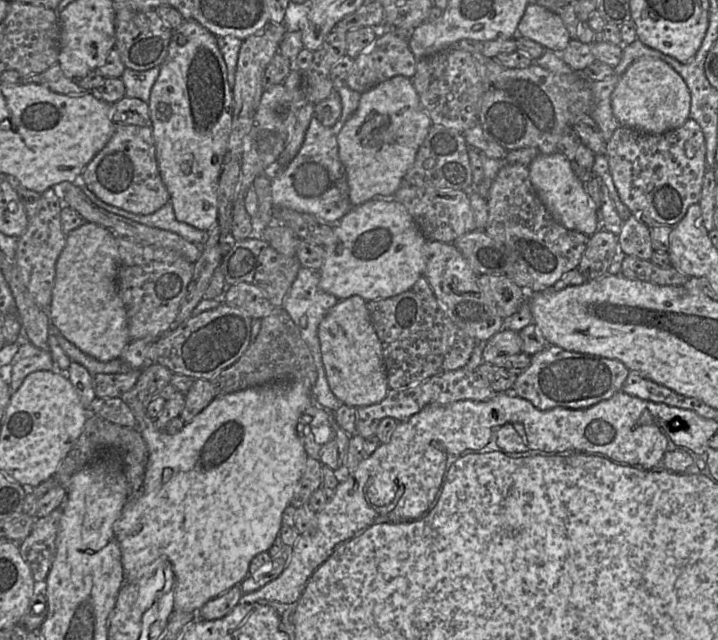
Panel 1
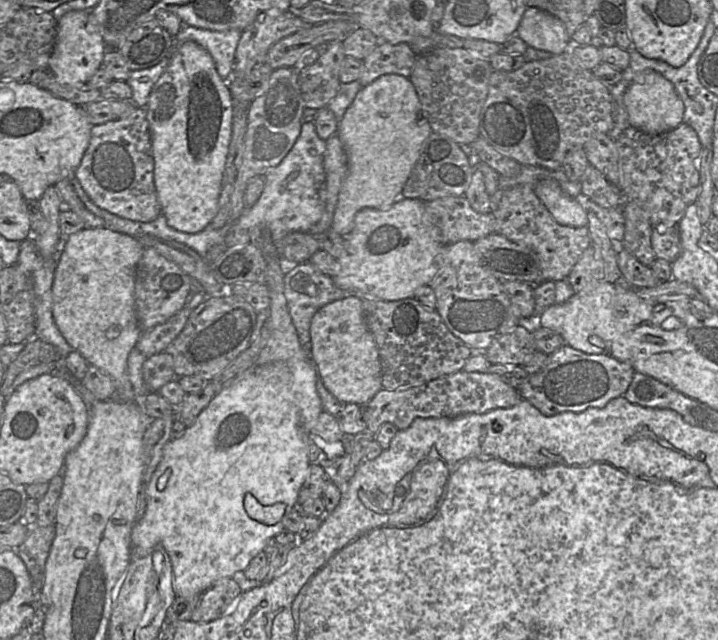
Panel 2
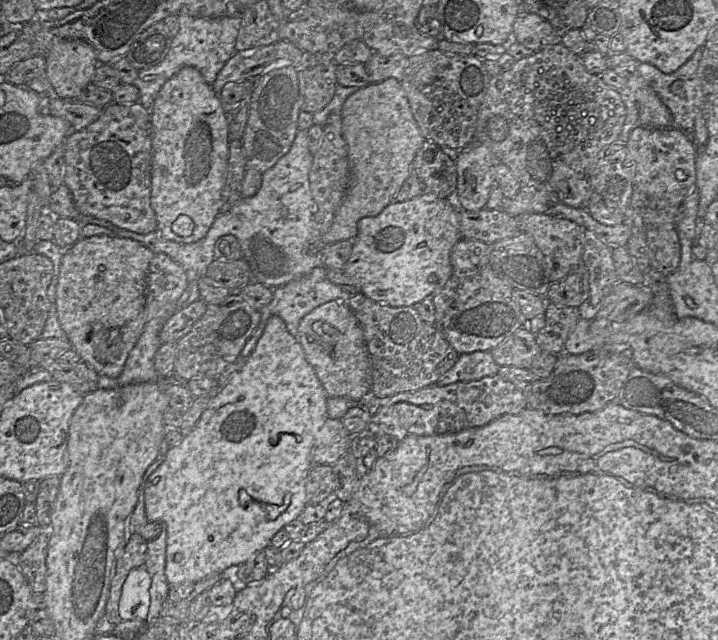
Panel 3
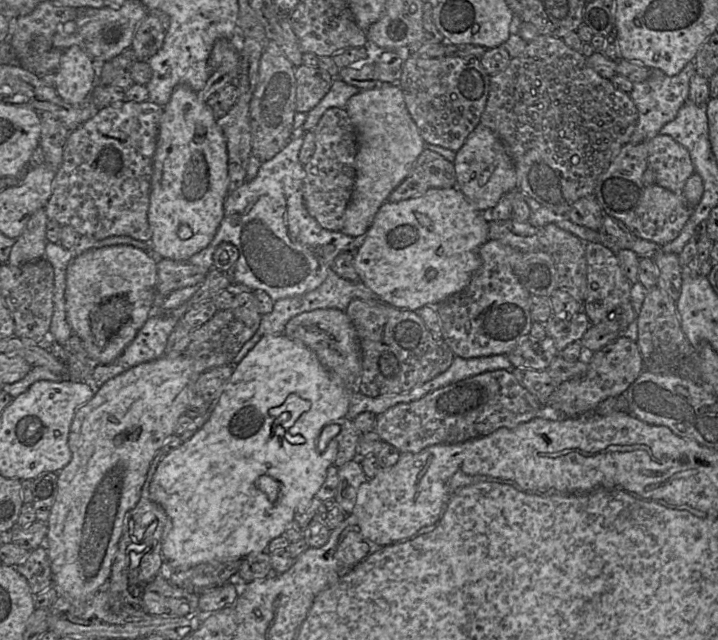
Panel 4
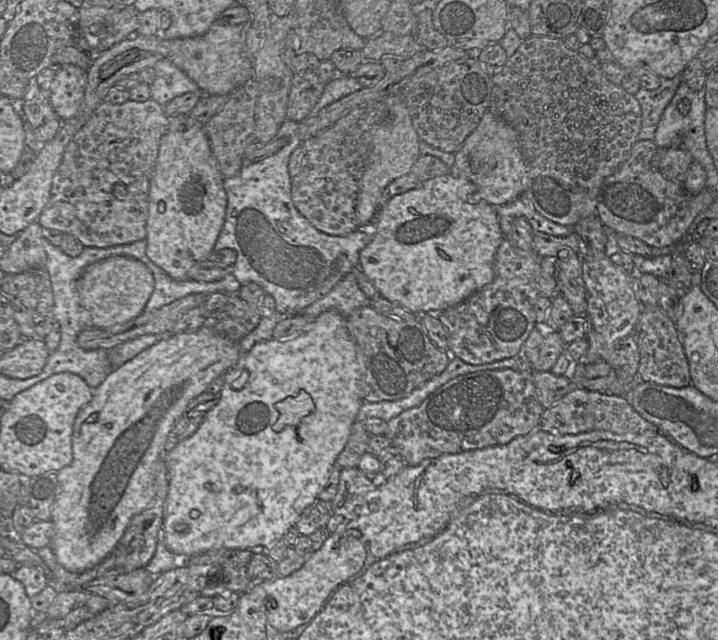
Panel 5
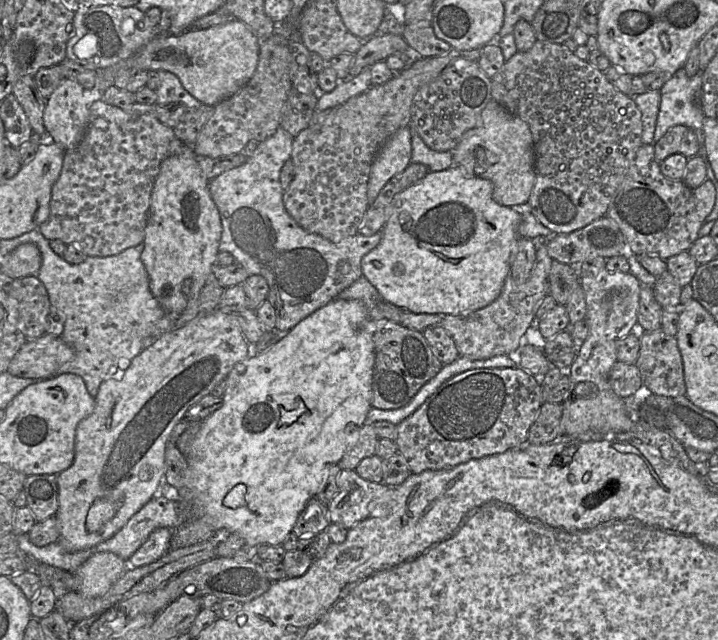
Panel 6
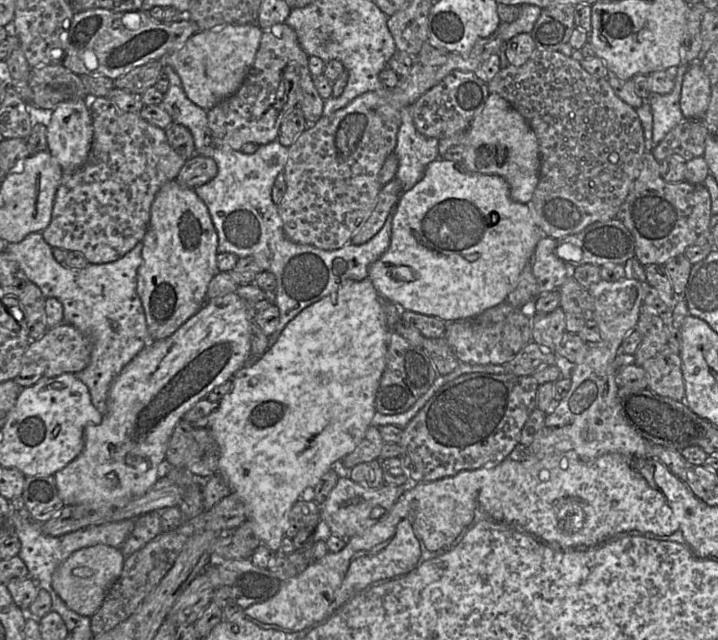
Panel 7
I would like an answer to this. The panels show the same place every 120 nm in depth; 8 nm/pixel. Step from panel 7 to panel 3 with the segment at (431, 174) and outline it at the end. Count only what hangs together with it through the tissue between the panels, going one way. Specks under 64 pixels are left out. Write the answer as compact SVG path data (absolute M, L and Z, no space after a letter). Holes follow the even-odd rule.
M413 198L390 203L378 216L364 217L358 222L358 234L344 271L360 286L366 297L391 307L415 306L427 296L438 293L451 277L451 252L462 239L457 211L448 199Z

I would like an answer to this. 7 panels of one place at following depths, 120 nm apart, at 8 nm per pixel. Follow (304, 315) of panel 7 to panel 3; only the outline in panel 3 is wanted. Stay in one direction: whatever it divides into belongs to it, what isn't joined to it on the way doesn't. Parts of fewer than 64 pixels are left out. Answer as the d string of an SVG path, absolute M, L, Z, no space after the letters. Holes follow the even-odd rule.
M279 316L270 317L262 336L243 367L212 395L210 403L193 430L184 436L180 444L167 450L164 461L150 475L146 483L144 490L146 517L152 523L165 523L167 528L165 575L169 585L197 582L213 573L233 573L239 565L246 563L255 554L262 552L269 546L271 539L284 526L299 519L300 514L307 506L306 480L313 466L311 453L314 440L329 418L327 413L328 397L313 367L308 362L301 344L288 332L285 322ZM272 435L280 435L277 445L270 443ZM296 435L302 437L301 442L296 441Z

